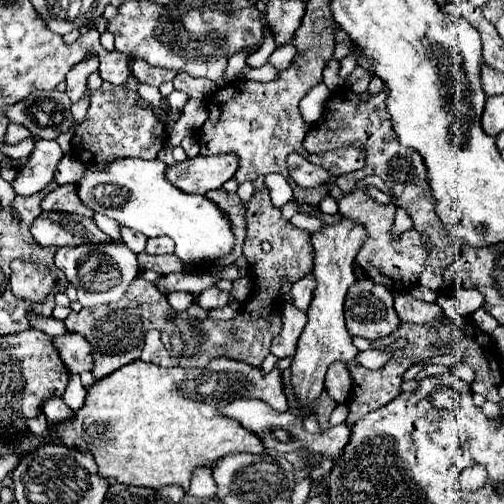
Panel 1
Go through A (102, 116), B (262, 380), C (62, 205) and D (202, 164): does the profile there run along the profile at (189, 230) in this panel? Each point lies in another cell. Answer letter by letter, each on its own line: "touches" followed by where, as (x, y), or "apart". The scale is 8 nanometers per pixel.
A: touches (133, 156)
B: apart
C: touches (82, 201)
D: touches (179, 188)

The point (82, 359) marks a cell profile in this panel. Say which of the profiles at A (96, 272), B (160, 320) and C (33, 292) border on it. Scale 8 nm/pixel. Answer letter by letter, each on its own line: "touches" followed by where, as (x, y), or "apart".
A: apart
B: touches (88, 342)
C: apart

